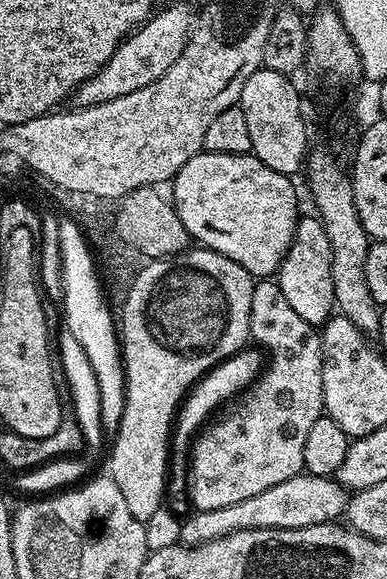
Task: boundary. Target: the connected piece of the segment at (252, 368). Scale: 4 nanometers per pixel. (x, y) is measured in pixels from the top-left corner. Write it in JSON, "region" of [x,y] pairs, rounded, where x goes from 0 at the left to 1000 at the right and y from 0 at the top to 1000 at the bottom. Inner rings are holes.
{"region":[[[654,598],[630,599],[550,634],[486,677],[473,696],[455,710],[455,731],[444,734],[437,762],[437,824],[432,831],[432,874],[452,891],[481,893],[494,881],[491,858],[483,853],[483,819],[491,815],[494,769],[517,739],[576,699],[615,686],[659,661],[685,632],[682,610]]]}

